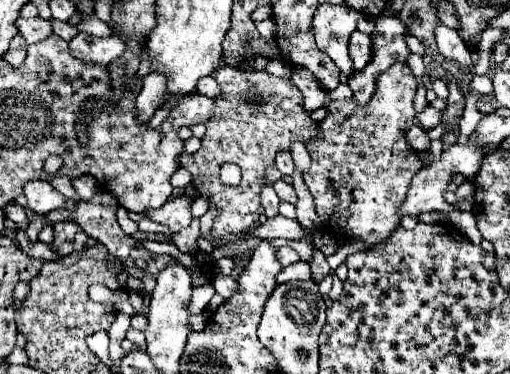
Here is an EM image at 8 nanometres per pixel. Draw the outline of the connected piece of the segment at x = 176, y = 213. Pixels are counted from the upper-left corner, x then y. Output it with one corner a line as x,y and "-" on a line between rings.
178,195
174,199
166,201
166,205
162,205
160,209
148,211
146,217
168,225
172,231
180,231
180,229
188,227
192,221
190,207
192,207
192,199
188,195

